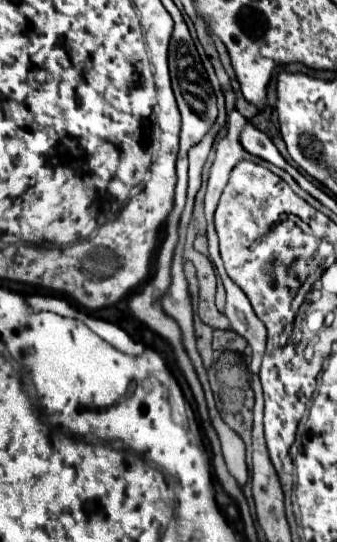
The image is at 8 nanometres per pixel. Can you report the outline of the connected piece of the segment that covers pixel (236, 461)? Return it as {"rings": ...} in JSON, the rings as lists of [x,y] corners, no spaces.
{"rings":[[[209,389],[205,391],[205,399],[207,399],[207,409],[209,409],[209,419],[221,441],[221,451],[223,451],[227,469],[233,475],[233,479],[237,481],[237,485],[243,487],[249,477],[247,465],[245,465],[245,447],[243,447],[241,439],[237,439],[237,435],[233,435],[233,431],[229,431],[229,427],[225,427],[225,423],[221,423],[221,415],[217,415],[213,393]]]}

